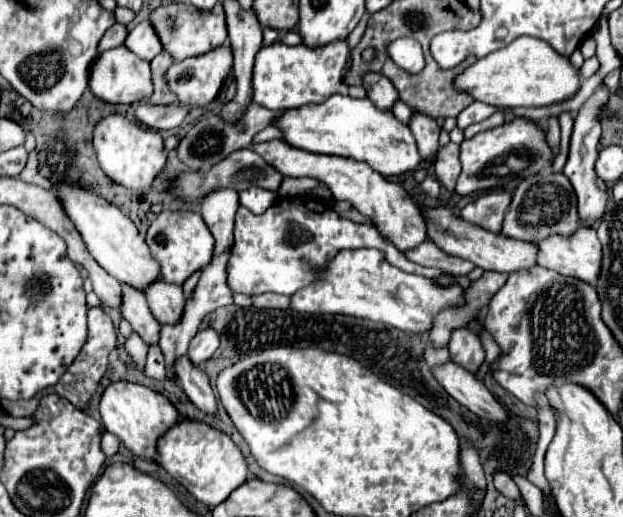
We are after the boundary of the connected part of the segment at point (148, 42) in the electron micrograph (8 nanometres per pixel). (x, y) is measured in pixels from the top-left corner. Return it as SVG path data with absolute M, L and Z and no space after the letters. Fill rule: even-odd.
M143 20L139 22L127 36L125 40L125 46L137 54L139 58L143 60L153 60L161 50L163 50L163 44L159 42L159 36L155 34L155 28L151 26L149 20Z

